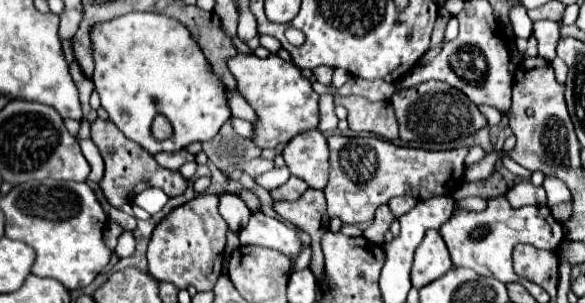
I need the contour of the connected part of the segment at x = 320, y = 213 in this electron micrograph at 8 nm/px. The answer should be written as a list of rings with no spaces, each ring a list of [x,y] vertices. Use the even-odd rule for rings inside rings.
[[[313,191],[313,199],[299,201],[273,201],[273,211],[293,227],[305,231],[311,237],[311,265],[309,269],[315,273],[317,281],[325,277],[323,269],[323,253],[321,253],[321,237],[329,227],[329,217],[325,211],[325,195],[323,191]]]

